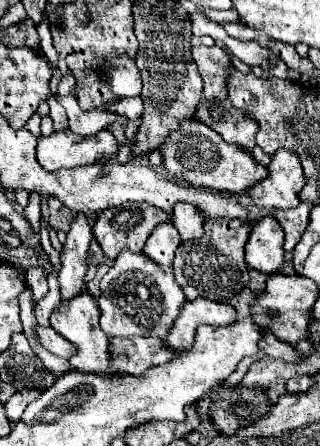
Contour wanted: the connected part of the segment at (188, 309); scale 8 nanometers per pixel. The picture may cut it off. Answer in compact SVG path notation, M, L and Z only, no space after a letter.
M195 298L183 304L179 318L173 324L173 330L169 330L169 336L165 338L165 346L173 350L191 348L197 326L201 324L229 326L233 322L235 322L235 310L231 304Z

